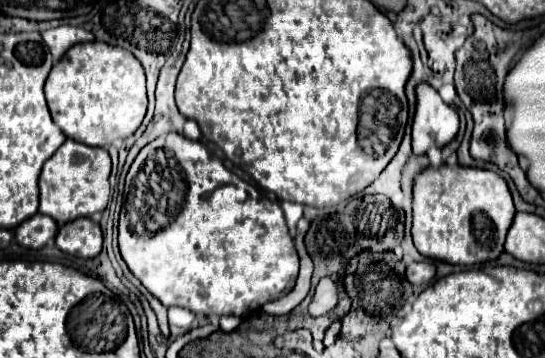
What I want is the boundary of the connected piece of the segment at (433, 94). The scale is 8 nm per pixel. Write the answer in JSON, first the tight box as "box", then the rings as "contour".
{"box":[411,83,459,155],"contour":[[[419,83],[415,87],[415,117],[411,131],[411,145],[417,155],[425,153],[429,147],[443,147],[451,139],[455,139],[459,131],[457,111],[447,105],[437,89],[427,83]]]}

